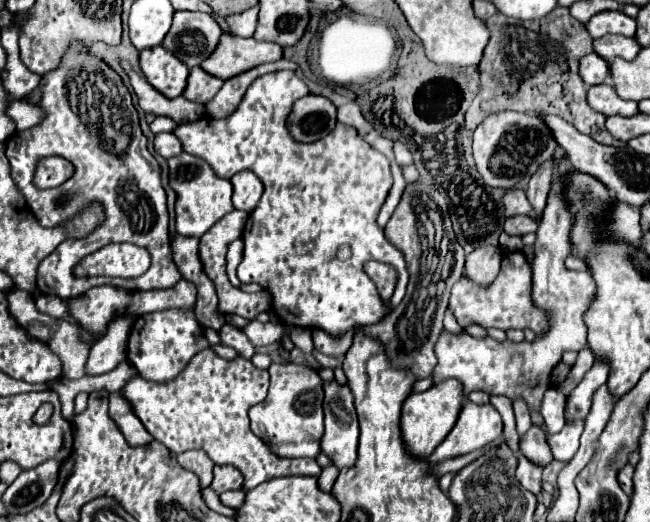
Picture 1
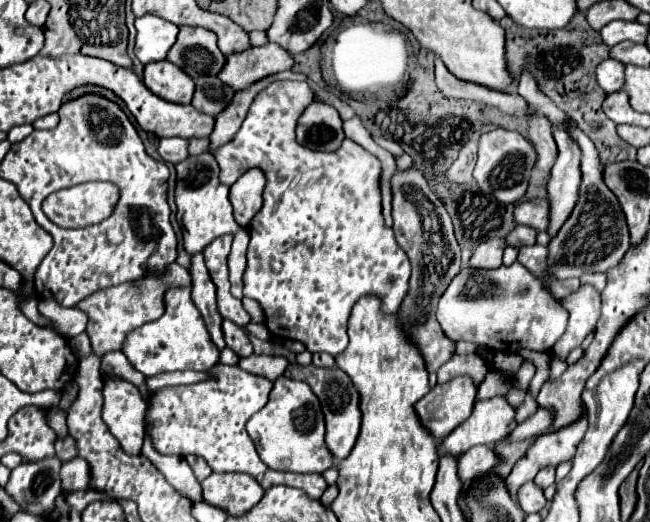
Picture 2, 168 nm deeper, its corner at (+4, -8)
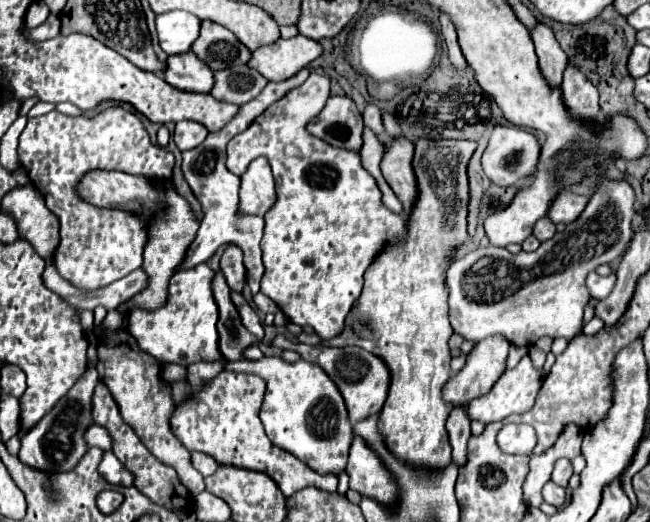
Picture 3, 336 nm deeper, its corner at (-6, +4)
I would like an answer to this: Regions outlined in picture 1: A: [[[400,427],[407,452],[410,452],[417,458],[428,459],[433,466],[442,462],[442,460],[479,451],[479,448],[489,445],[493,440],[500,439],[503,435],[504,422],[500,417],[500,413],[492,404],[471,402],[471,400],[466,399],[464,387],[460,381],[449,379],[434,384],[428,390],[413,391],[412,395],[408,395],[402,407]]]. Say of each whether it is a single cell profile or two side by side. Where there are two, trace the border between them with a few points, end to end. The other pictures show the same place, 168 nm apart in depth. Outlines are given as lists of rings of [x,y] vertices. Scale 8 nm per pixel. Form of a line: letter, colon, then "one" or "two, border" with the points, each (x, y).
A: two, border (465, 398), (455, 424), (429, 454), (428, 458)

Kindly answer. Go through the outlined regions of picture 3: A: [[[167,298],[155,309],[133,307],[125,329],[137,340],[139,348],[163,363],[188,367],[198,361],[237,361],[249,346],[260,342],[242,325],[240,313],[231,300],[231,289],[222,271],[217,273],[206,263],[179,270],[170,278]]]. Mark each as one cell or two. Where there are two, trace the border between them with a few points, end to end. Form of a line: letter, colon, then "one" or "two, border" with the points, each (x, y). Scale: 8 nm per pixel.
A: two, border (215, 273), (212, 278), (212, 295), (218, 308), (217, 349), (221, 358)

